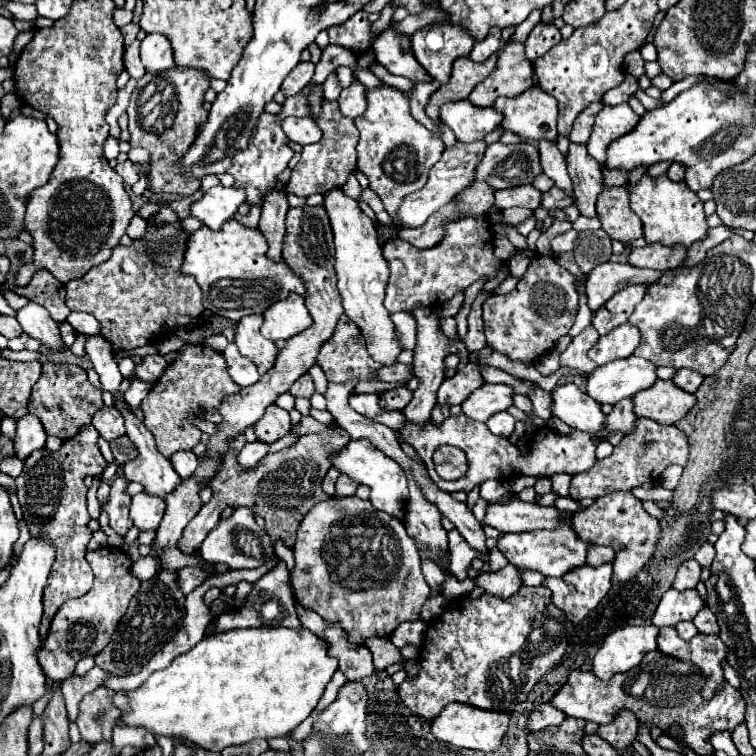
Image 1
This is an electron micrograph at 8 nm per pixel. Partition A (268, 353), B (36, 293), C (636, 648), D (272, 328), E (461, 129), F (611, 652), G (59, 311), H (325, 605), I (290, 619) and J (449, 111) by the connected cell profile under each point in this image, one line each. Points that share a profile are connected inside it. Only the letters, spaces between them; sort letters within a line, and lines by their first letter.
A
B G
C F
D
E J
H
I

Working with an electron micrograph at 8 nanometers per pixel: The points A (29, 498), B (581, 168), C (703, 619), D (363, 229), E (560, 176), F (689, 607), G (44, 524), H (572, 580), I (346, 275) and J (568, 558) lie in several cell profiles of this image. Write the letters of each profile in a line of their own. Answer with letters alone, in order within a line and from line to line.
A G
B
C
D I
E
F
H
J

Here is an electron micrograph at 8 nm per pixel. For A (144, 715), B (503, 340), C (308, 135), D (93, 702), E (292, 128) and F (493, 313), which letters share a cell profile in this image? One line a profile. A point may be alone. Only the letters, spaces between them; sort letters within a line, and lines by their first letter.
A
B F
C E
D

